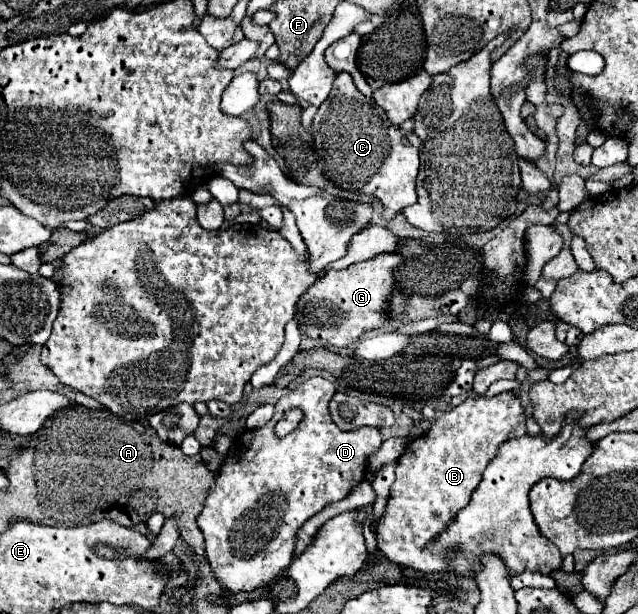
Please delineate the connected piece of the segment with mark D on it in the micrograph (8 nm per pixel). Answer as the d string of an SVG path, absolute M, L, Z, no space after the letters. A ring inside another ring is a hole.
M311 377L277 401L275 417L265 427L245 431L233 441L225 463L217 473L217 483L197 517L197 525L205 535L205 555L225 591L239 593L269 585L293 561L297 533L303 523L329 503L345 499L365 479L367 459L381 447L383 435L373 427L341 431L329 415L329 401L333 393L335 387L327 379ZM289 407L301 409L305 419L301 419L301 427L297 427L297 431L277 437L273 427L281 415L289 411Z

